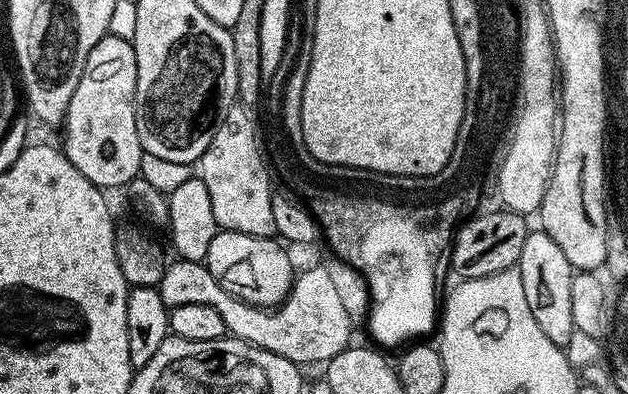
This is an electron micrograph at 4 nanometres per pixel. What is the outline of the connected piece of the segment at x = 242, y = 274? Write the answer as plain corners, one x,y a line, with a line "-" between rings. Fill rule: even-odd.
220,231
212,239
212,247
208,247
204,263
210,268
216,283
220,283
220,287
224,287
224,291
232,296
239,297
249,305
277,307
290,294
296,276
296,268
281,247
277,240
268,237

